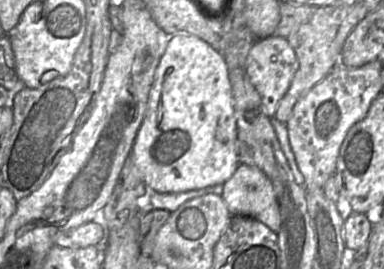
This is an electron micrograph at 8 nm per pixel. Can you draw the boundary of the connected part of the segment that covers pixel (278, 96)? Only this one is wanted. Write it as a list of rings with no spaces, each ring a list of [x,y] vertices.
[[[273,35],[253,43],[246,61],[246,72],[261,96],[268,117],[275,117],[278,103],[289,89],[298,68],[296,54],[286,38]]]

